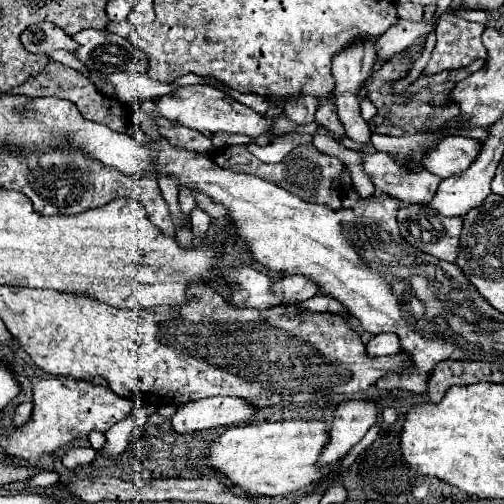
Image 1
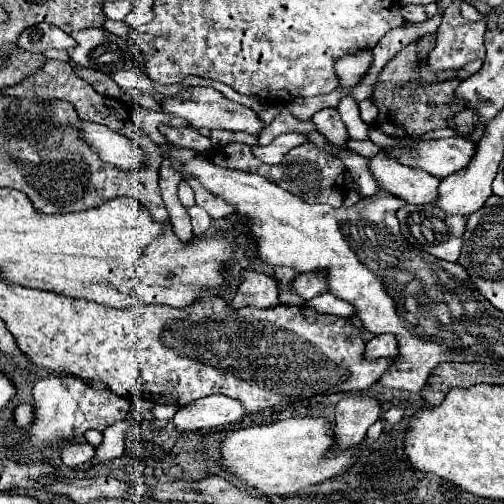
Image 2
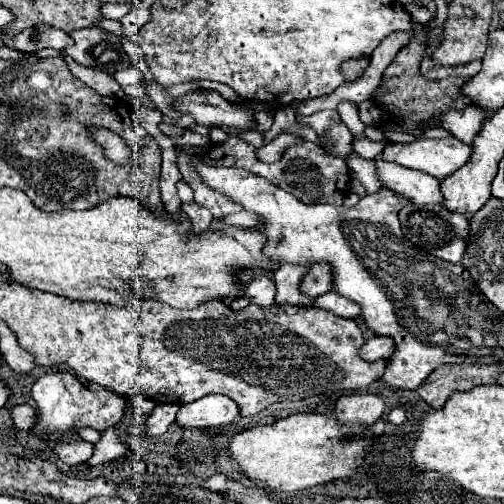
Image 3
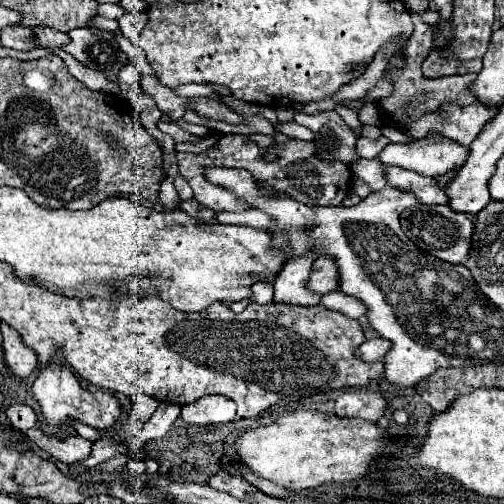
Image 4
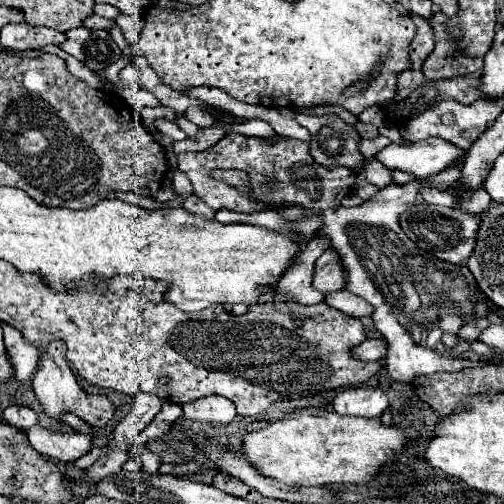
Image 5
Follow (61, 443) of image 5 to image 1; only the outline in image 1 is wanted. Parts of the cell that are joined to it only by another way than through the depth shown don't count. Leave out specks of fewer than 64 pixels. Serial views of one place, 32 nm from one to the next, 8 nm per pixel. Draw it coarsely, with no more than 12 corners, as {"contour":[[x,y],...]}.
{"contour":[[66,448],[62,464],[74,470],[96,458],[94,448]]}

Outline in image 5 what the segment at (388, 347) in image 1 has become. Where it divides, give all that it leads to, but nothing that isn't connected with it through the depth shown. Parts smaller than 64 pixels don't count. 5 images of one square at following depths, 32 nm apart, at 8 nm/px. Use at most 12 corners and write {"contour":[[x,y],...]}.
{"contour":[[366,338],[350,350],[354,358],[382,360],[386,356],[384,340]]}

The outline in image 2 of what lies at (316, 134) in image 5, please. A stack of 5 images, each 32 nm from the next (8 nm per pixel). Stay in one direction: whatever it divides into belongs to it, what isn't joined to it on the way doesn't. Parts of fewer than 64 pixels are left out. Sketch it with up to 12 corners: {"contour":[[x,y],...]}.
{"contour":[[336,108],[320,110],[310,122],[328,144],[346,150],[348,130]]}

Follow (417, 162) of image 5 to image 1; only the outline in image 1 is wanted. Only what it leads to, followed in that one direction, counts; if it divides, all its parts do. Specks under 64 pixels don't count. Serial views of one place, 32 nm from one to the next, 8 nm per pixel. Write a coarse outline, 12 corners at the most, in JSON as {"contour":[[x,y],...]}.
{"contour":[[448,136],[424,150],[420,164],[448,178],[464,172],[480,140]]}

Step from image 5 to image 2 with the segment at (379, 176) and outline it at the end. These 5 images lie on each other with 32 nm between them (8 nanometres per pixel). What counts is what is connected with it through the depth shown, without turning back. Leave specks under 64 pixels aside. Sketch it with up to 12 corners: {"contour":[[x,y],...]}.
{"contour":[[348,150],[338,154],[362,196],[378,190],[366,158]]}

